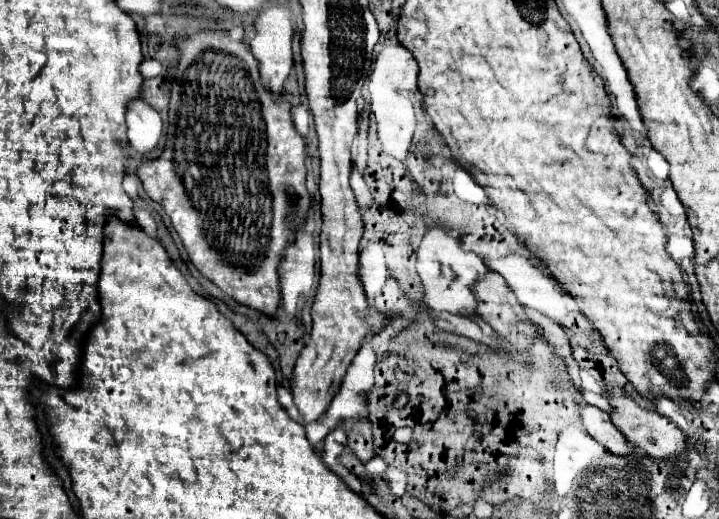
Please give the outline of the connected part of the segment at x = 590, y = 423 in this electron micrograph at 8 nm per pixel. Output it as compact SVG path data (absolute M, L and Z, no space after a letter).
M584 406L582 412L580 412L580 418L582 418L582 424L588 430L588 434L596 442L600 442L608 452L622 456L622 454L632 450L632 446L628 444L624 434L620 434L620 430L616 430L610 416L606 412L602 412L600 408Z

